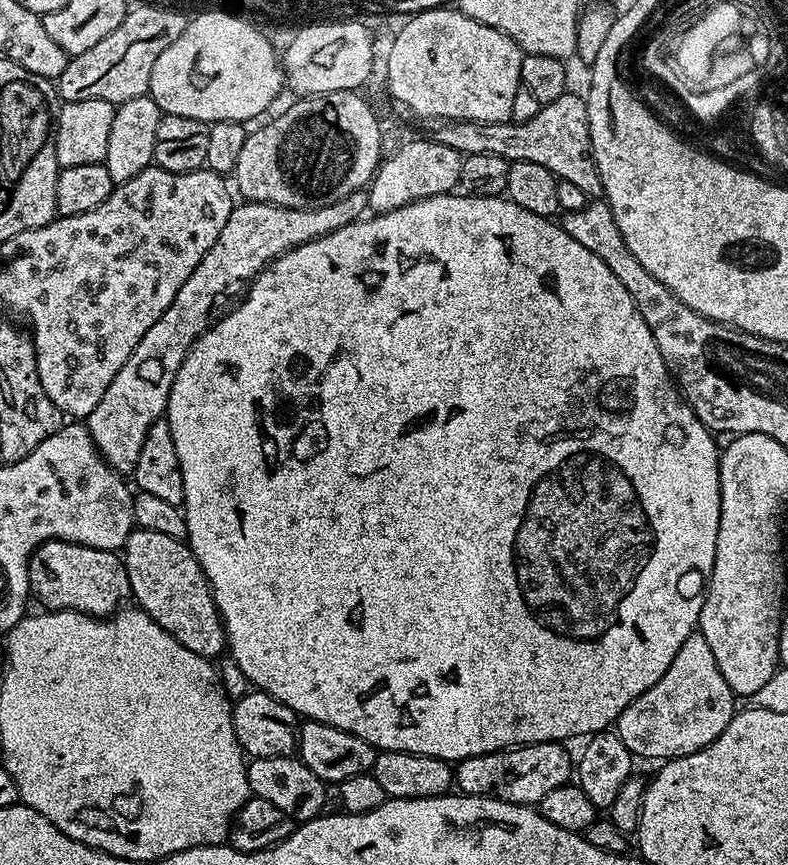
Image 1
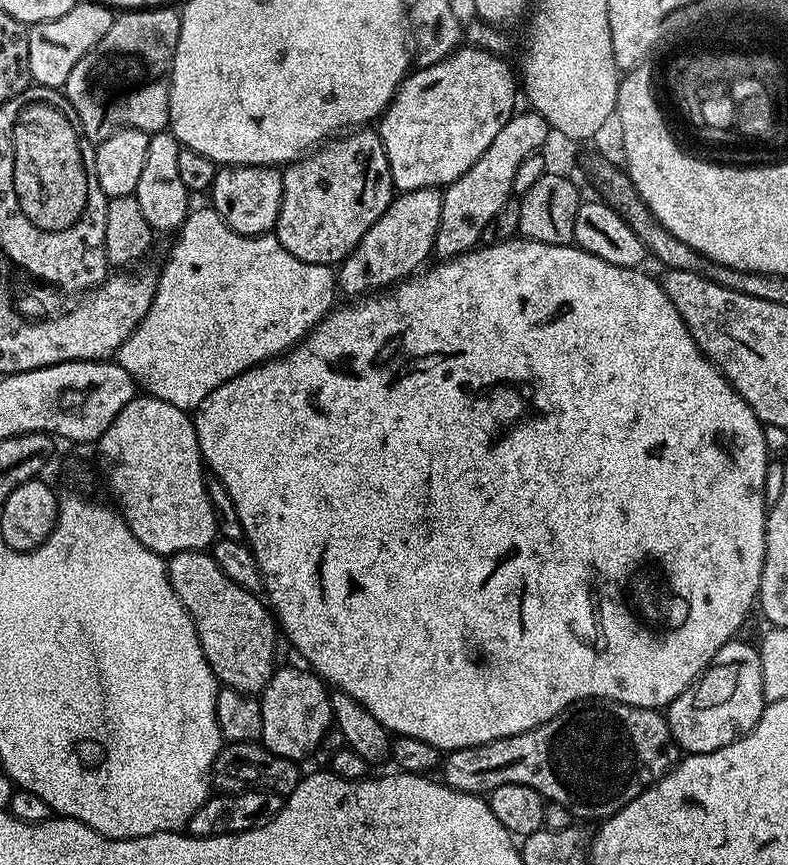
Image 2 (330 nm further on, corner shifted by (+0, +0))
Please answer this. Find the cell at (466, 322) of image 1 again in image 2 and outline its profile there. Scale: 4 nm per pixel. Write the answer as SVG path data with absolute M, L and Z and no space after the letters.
M527 238L497 239L493 243L477 246L451 260L440 260L432 269L429 267L409 276L407 280L401 280L394 290L369 294L355 302L348 302L345 308L333 307L296 347L218 386L218 390L211 392L194 412L200 455L204 457L207 471L217 476L222 486L226 486L234 502L234 510L238 510L244 540L262 570L266 600L278 621L279 631L288 635L289 642L305 660L301 661L311 671L335 691L350 694L350 698L362 702L362 706L366 706L366 710L370 710L370 714L374 714L374 718L378 718L389 733L430 742L430 746L439 748L444 754L534 730L581 700L617 700L639 708L667 709L678 694L686 691L708 669L714 654L734 639L739 633L736 631L747 622L752 608L754 612L766 554L768 514L764 487L770 453L764 437L764 425L694 342L690 330L686 330L686 322L682 322L682 314L674 310L674 302L670 302L663 283L657 277L655 280L647 276L640 268L623 268L602 262L602 258L594 258L594 254L572 244L547 244Z

